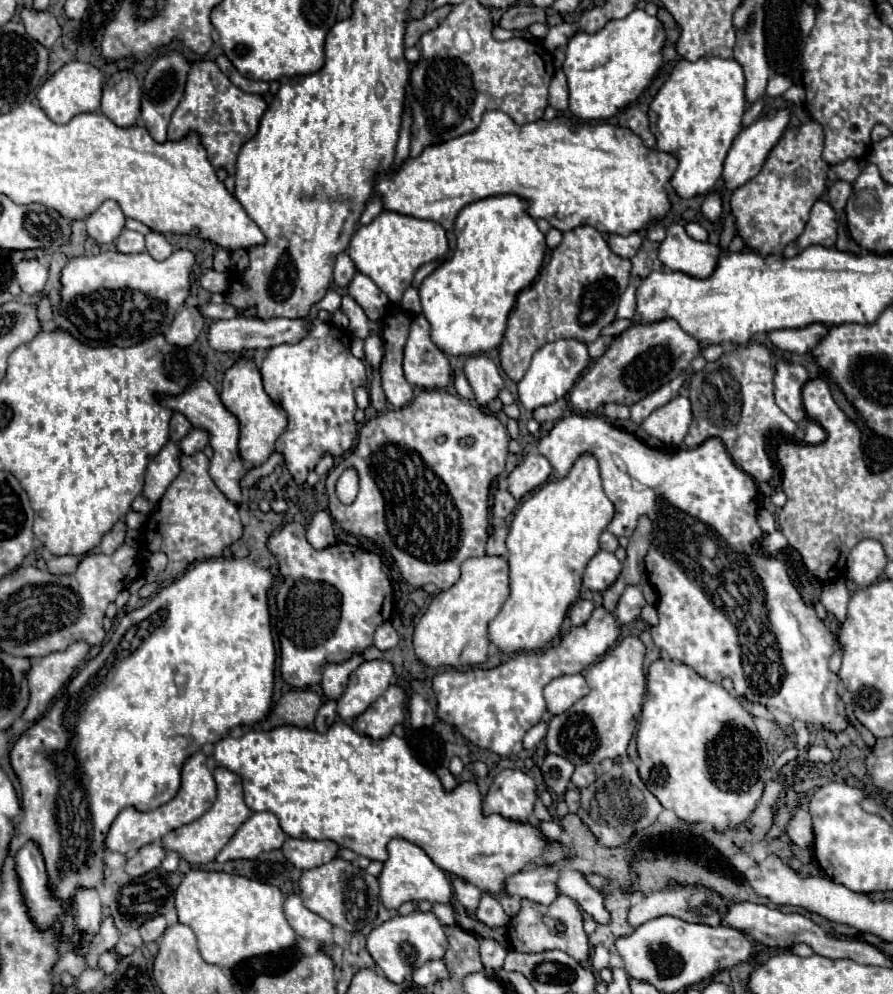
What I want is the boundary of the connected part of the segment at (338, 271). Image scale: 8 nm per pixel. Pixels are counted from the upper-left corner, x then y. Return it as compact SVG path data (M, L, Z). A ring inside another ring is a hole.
M346 252L338 254L336 266L334 266L334 282L336 282L336 286L348 286L354 274L356 274L356 266L350 260L350 256Z

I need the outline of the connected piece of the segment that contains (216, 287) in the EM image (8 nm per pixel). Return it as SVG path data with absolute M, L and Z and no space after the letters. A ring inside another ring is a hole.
M204 270L200 276L200 286L208 292L224 292L228 288L228 274L216 270Z

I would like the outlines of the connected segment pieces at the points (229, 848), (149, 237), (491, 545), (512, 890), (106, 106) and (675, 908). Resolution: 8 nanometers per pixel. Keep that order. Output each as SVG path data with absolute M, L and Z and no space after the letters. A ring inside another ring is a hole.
M254 812L230 838L230 842L218 852L216 860L254 860L260 852L278 850L286 840L286 834L280 830L274 814L268 812Z
M150 232L150 234L146 234L146 252L154 260L166 260L172 254L172 244L166 240L164 234Z
M494 528L492 536L488 538L488 544L486 544L486 556L506 556L508 554L506 534L508 534L506 528Z
M540 866L530 872L518 872L504 882L502 894L526 898L538 904L554 902L556 894L556 870L554 866Z
M116 72L102 94L100 112L120 128L130 128L140 116L140 84L132 72Z
M674 884L674 886L668 886L668 888L662 888L662 890L654 890L650 894L644 896L644 900L638 904L638 906L632 906L630 908L630 914L628 914L628 922L632 926L640 926L652 918L658 918L658 916L676 916L684 922L696 922L696 924L708 924L708 926L722 926L722 918L726 916L728 912L728 904L726 900L706 888L706 886L698 886L698 884Z

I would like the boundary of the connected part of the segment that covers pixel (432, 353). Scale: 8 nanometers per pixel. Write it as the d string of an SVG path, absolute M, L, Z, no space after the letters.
M418 314L412 318L404 344L404 376L412 386L446 388L450 364L446 354L430 340L430 324Z

